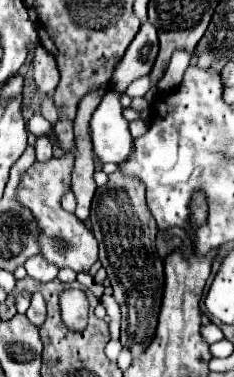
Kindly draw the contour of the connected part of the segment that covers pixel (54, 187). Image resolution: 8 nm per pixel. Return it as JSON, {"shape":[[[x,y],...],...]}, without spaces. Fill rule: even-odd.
{"shape":[[[67,153],[59,159],[49,159],[47,163],[35,163],[21,179],[21,187],[17,189],[17,199],[31,209],[39,227],[41,227],[41,253],[49,263],[57,267],[71,267],[76,273],[89,272],[98,260],[98,242],[93,239],[89,227],[77,219],[73,213],[67,213],[61,207],[61,197],[71,189],[71,173],[73,173],[75,155]]]}

